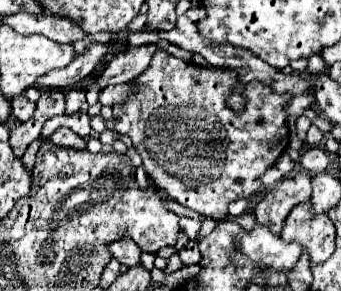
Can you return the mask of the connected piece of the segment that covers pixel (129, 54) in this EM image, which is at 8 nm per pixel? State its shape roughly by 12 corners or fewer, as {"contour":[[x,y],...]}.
{"contour":[[173,43],[129,47],[107,63],[99,87],[139,77],[155,51],[189,61],[193,55]]}

